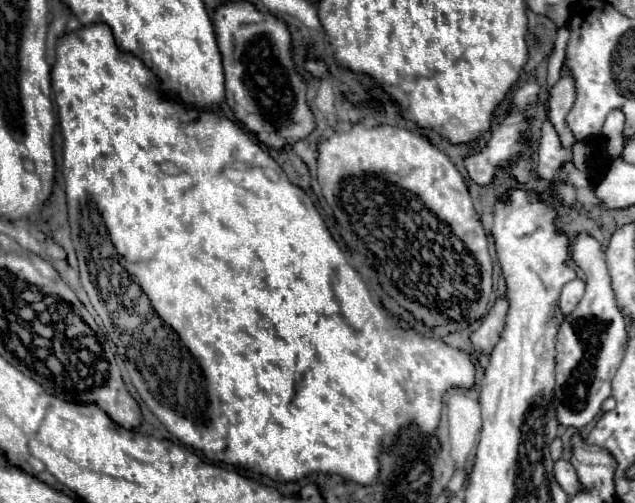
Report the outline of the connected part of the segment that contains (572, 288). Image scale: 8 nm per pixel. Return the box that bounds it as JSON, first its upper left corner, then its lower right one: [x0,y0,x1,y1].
[559,278,585,314]

